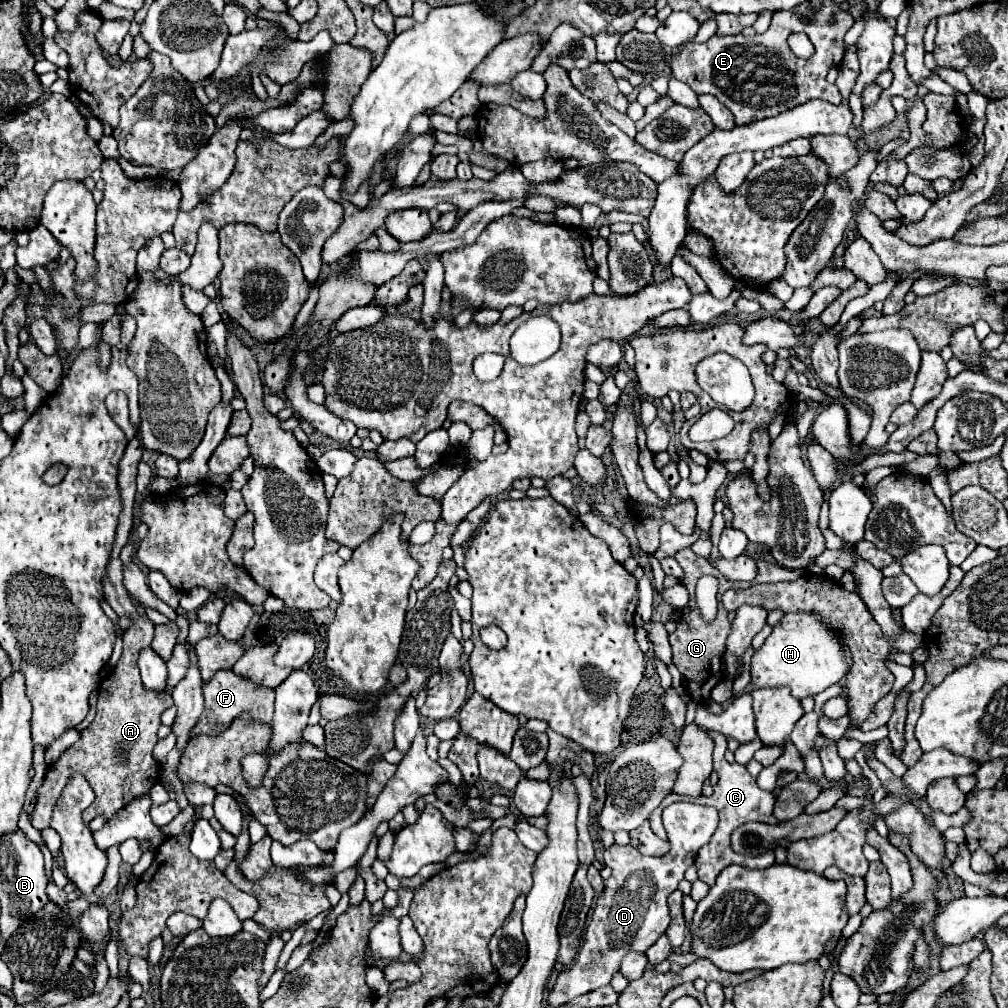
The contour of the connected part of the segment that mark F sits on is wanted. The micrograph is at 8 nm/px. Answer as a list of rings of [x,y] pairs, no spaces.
[[[218,670],[208,682],[202,684],[204,694],[204,712],[200,714],[196,726],[192,728],[192,736],[208,734],[218,736],[224,732],[236,718],[242,714],[250,714],[254,722],[270,724],[274,714],[274,690],[272,688],[254,688],[254,684],[246,684],[246,680],[240,680],[240,676],[234,676],[232,670]]]

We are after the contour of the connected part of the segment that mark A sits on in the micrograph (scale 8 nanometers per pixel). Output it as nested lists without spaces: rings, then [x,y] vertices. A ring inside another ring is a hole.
[[[134,438],[128,442],[126,452],[120,460],[118,488],[120,488],[122,512],[118,518],[118,530],[116,530],[116,540],[114,540],[114,548],[110,554],[110,562],[106,566],[106,574],[102,576],[106,602],[112,606],[112,610],[118,616],[130,616],[132,624],[122,636],[124,652],[122,652],[114,672],[106,680],[102,680],[102,684],[98,688],[98,704],[96,704],[94,722],[86,730],[82,730],[82,738],[74,746],[70,746],[54,764],[48,766],[44,784],[38,788],[38,804],[32,814],[32,826],[38,830],[44,830],[50,826],[50,812],[54,808],[54,800],[58,800],[74,772],[82,772],[96,794],[94,804],[84,812],[86,822],[94,820],[96,816],[112,818],[130,800],[146,794],[158,782],[158,776],[160,776],[158,774],[160,764],[152,758],[152,750],[154,750],[154,744],[158,742],[156,732],[160,728],[160,714],[172,706],[172,696],[162,696],[166,692],[148,690],[138,676],[138,664],[136,664],[138,652],[140,652],[140,648],[150,644],[150,640],[154,636],[154,624],[136,612],[136,606],[132,604],[130,594],[122,584],[122,560],[120,560],[120,550],[126,546],[130,530],[132,530],[136,466],[138,466],[140,458],[142,458],[142,446],[140,446],[140,440]]]

